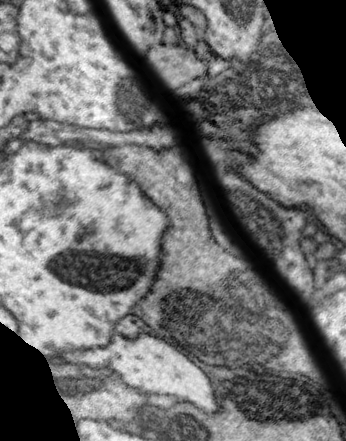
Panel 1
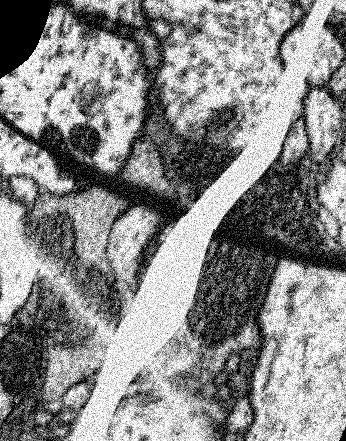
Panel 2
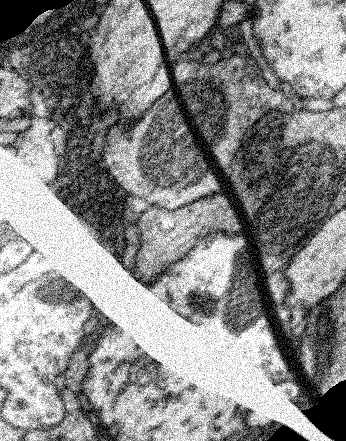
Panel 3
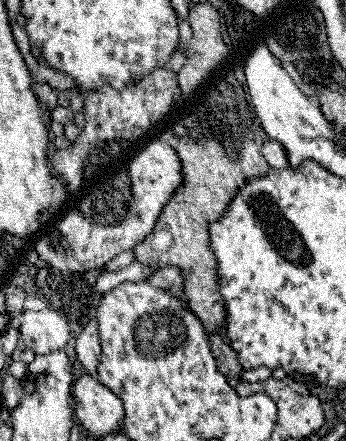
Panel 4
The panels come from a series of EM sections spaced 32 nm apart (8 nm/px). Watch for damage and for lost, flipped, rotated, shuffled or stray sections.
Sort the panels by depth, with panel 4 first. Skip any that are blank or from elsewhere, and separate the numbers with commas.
4, 1, 3, 2

